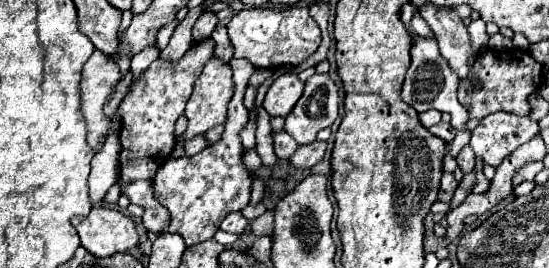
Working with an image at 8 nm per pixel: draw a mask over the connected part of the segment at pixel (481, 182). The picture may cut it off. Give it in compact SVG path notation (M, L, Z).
M476 157L476 181L474 181L474 185L472 185L472 191L474 191L474 193L484 193L484 191L488 189L488 183L490 183L490 181L484 177L482 169L484 169L484 163L482 163L482 159Z

